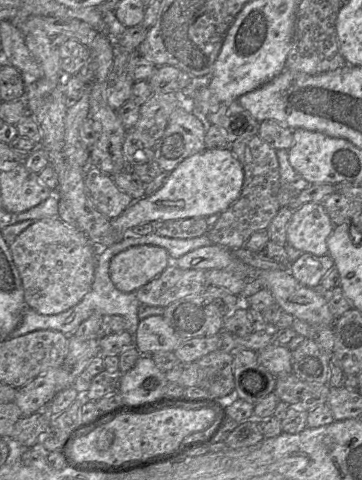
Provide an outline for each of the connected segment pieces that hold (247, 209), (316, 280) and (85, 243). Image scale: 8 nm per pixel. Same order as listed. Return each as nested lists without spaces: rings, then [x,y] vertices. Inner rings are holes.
[[[258,134],[239,138],[232,142],[229,148],[243,168],[244,180],[241,194],[231,206],[220,213],[216,223],[207,230],[206,235],[213,244],[235,249],[244,246],[254,232],[267,229],[277,214],[280,208],[278,202],[280,173],[276,149]]]
[[[303,252],[295,262],[289,265],[291,275],[303,285],[319,288],[322,279],[334,267],[334,261],[327,254],[316,256]]]
[[[59,217],[36,221],[18,234],[9,248],[22,280],[26,308],[43,315],[59,314],[74,307],[90,291],[99,248],[83,231],[67,226]]]

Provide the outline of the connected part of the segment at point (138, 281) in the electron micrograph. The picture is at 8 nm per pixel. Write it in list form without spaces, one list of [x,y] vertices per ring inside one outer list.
[[[153,245],[130,247],[110,261],[109,275],[122,292],[136,292],[161,274],[171,263],[166,249]]]

